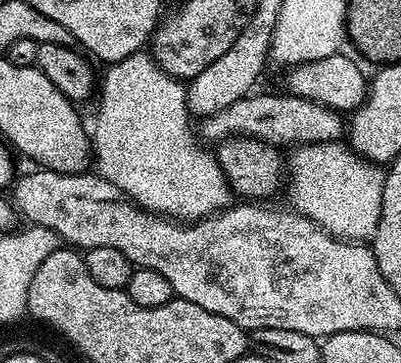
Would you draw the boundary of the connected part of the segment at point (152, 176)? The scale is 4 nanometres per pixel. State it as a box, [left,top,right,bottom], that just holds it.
[91,50,235,221]

